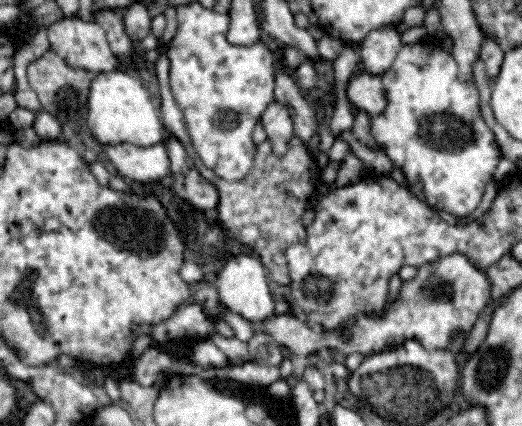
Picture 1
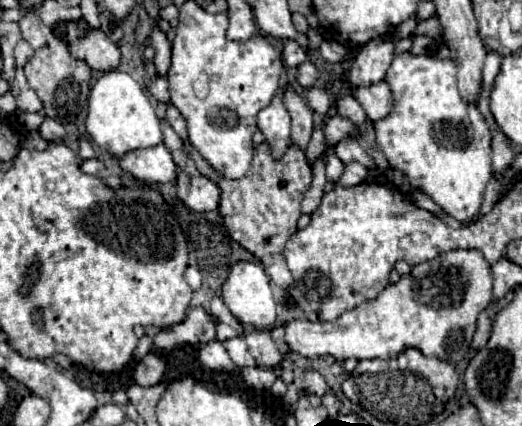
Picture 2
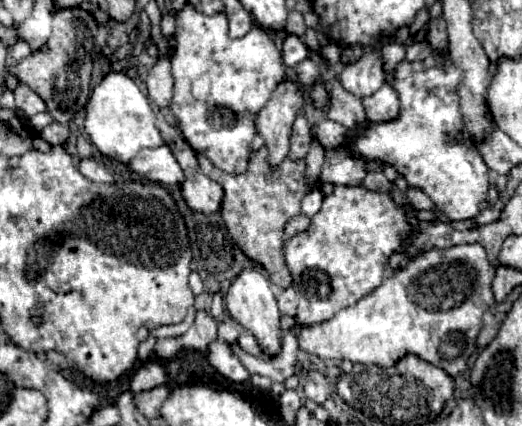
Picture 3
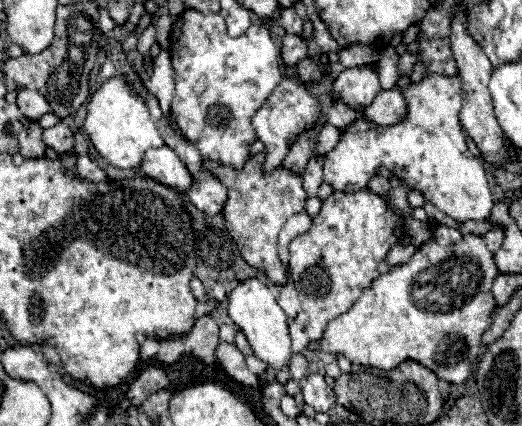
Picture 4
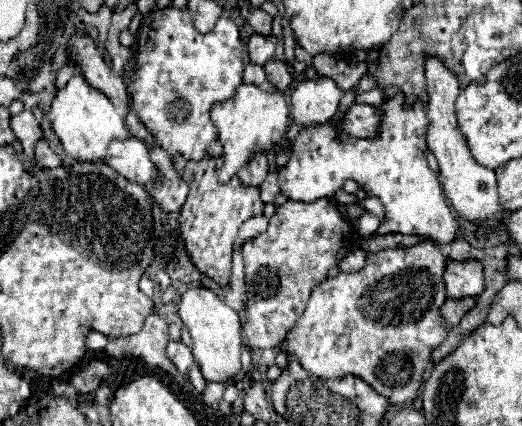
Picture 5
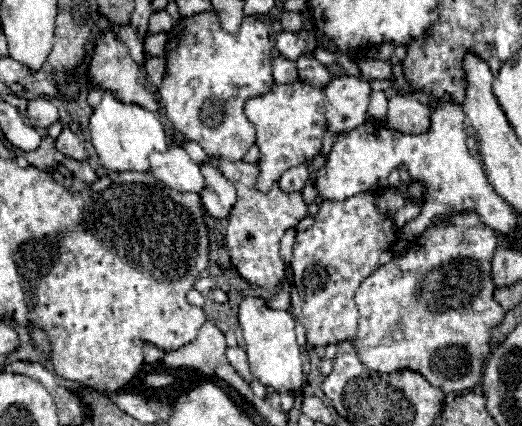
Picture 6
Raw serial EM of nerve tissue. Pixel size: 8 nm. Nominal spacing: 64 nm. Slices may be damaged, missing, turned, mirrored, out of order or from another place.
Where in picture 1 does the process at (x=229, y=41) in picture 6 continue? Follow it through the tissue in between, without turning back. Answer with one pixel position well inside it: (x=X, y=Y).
(x=222, y=88)

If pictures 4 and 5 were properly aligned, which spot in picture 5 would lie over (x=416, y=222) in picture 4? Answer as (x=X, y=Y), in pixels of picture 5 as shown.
(x=370, y=233)

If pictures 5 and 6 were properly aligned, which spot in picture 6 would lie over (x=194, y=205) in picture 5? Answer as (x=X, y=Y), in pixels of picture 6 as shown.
(x=238, y=208)

